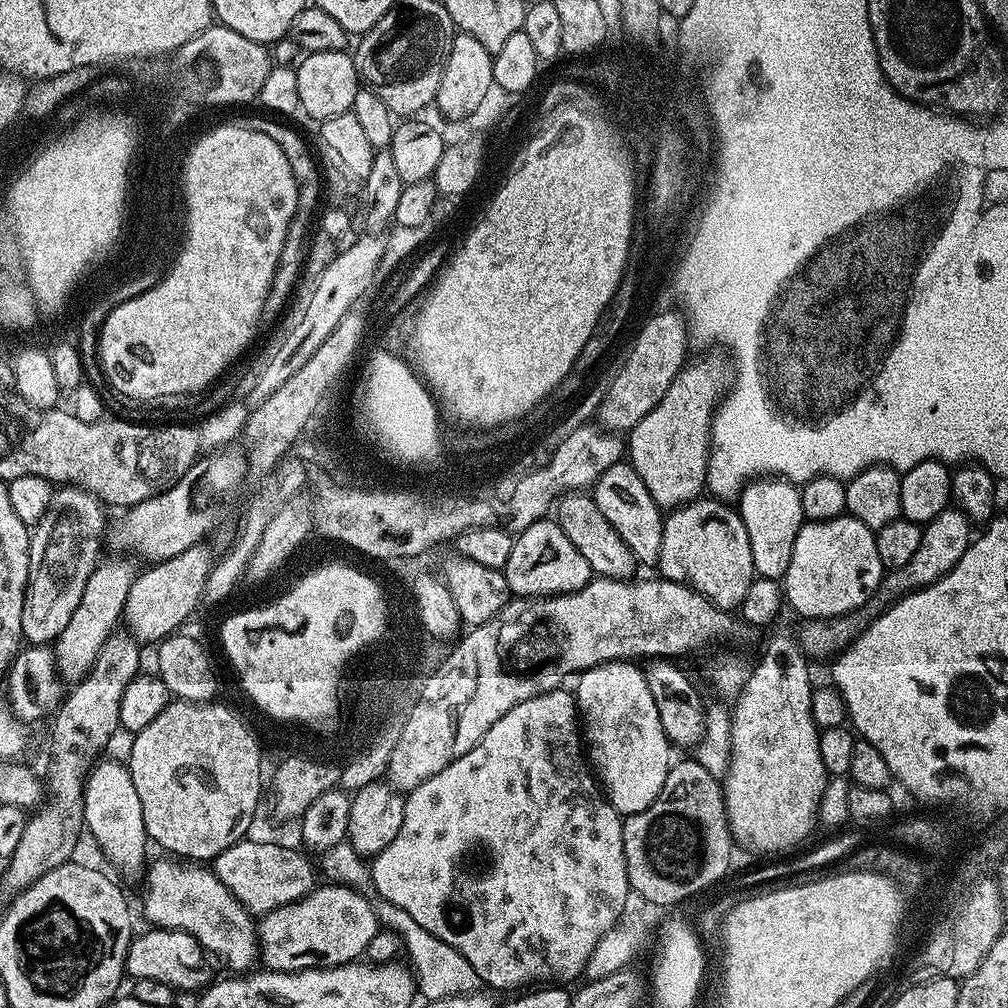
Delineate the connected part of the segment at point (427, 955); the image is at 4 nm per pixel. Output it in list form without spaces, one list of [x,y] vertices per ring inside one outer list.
[[[398,906],[392,907],[392,912],[388,916],[376,916],[381,929],[392,930],[402,936],[403,949],[408,956],[409,965],[416,978],[417,991],[419,995],[429,1000],[457,996],[462,993],[477,992],[481,989],[480,979],[474,971],[474,966],[463,958],[462,954],[454,950],[448,943],[442,942],[436,935],[424,930],[406,910],[401,910]]]

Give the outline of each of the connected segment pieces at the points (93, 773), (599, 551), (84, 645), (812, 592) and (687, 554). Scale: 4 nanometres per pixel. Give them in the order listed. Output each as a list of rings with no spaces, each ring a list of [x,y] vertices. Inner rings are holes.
[[[100,758],[93,763],[84,783],[84,823],[86,832],[96,839],[104,856],[124,876],[139,877],[149,859],[150,841],[146,822],[142,822],[142,802],[127,767],[116,760]],[[148,856],[148,857],[147,857]],[[145,859],[145,860],[144,860]],[[140,872],[140,873],[139,873]]]
[[[574,492],[560,497],[554,504],[554,519],[560,525],[565,541],[574,547],[575,555],[586,558],[597,577],[605,580],[632,580],[637,575],[638,561],[630,546],[622,542],[618,530],[606,522],[602,510],[598,510],[595,499],[584,492]]]
[[[116,555],[120,556],[112,556],[109,560],[108,557],[101,559],[96,565],[86,582],[86,590],[82,590],[82,602],[78,602],[78,610],[74,610],[70,622],[66,622],[66,630],[62,630],[62,634],[54,641],[56,671],[60,673],[61,681],[69,685],[73,686],[86,678],[98,658],[98,650],[106,646],[106,638],[110,638],[113,632],[117,631],[124,615],[126,596],[134,586],[138,567],[136,568],[137,561],[131,555]]]
[[[847,514],[826,522],[810,520],[794,538],[794,554],[790,554],[790,566],[786,566],[782,581],[784,599],[805,621],[856,614],[876,591],[881,591],[885,575],[871,528]]]
[[[715,498],[681,504],[664,516],[659,575],[675,584],[687,584],[711,604],[725,610],[739,609],[746,590],[756,579],[754,557],[750,555],[750,538],[739,511],[731,503]]]

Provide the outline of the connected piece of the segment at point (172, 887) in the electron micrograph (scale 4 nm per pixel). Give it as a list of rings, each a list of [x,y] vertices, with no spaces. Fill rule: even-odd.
[[[176,858],[164,859],[168,860],[153,859],[143,877],[147,923],[157,928],[182,930],[193,936],[209,957],[217,956],[229,968],[229,973],[247,973],[253,967],[251,964],[258,960],[257,921],[252,913],[245,910],[242,902],[238,902],[226,886],[222,886],[211,867],[181,862]]]

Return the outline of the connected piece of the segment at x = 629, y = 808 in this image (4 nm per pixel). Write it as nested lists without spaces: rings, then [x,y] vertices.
[[[608,660],[579,673],[576,682],[574,695],[586,741],[586,756],[608,803],[624,818],[646,810],[646,806],[658,798],[666,782],[668,769],[674,763],[674,748],[662,730],[658,706],[654,706],[654,694],[650,694],[650,686],[646,686],[643,667],[626,660]]]

